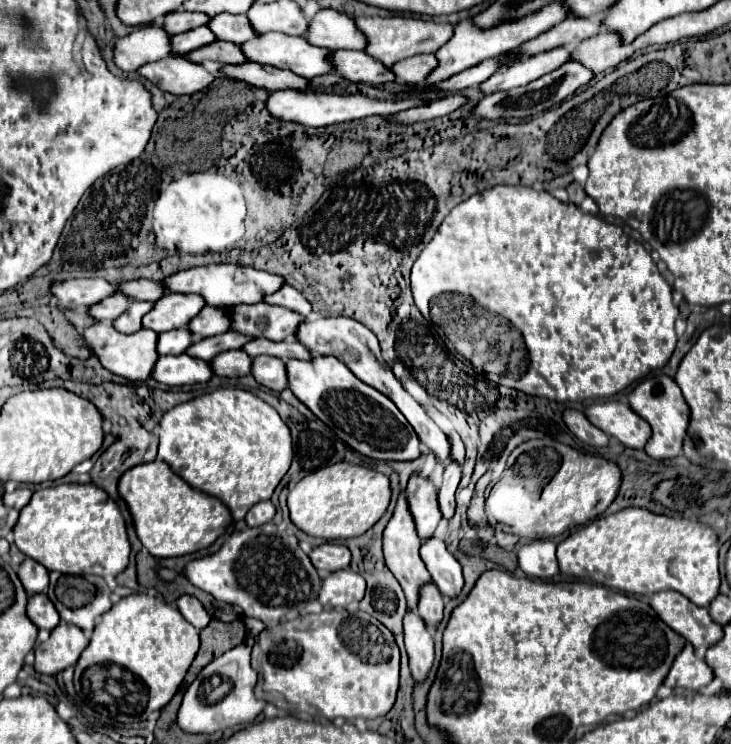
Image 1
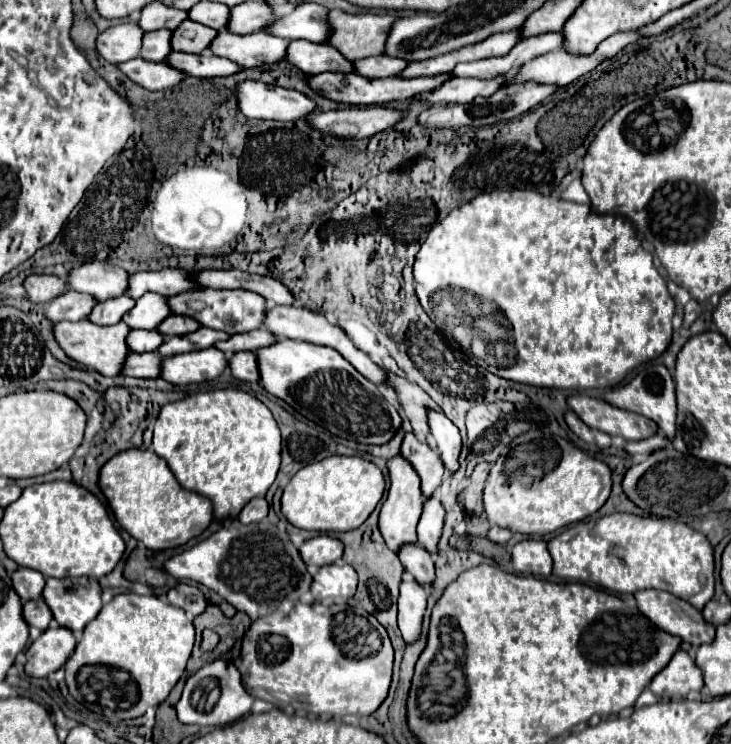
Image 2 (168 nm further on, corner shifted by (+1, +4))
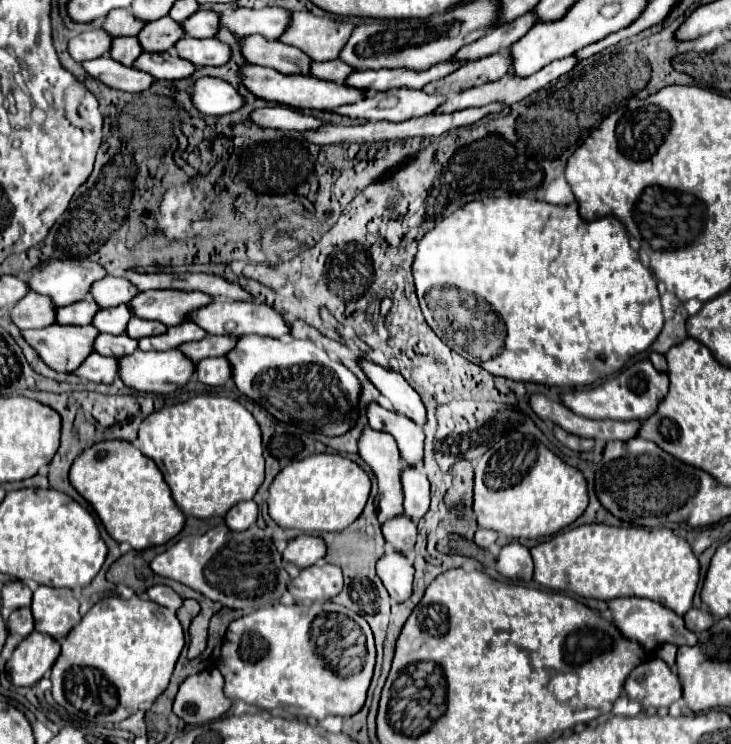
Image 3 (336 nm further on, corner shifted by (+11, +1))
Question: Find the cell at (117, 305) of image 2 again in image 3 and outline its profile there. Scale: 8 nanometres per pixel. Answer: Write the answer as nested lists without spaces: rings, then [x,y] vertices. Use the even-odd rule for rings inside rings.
[[[91,296],[83,298],[81,302],[73,302],[73,306],[57,308],[57,324],[75,324],[75,326],[91,324],[97,310],[99,306],[93,302]]]

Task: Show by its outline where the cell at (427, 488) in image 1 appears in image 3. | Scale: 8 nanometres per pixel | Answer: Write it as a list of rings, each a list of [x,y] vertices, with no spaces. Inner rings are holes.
[[[371,402],[367,406],[365,414],[369,418],[369,424],[375,430],[385,430],[395,438],[405,464],[415,466],[421,462],[421,458],[423,458],[423,430],[421,430],[421,426],[417,426],[413,420],[405,418],[403,414],[385,410],[377,402]]]

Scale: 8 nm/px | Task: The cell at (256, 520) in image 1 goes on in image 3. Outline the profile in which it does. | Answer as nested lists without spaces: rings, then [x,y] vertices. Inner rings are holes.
[[[253,500],[235,504],[225,516],[225,522],[233,532],[247,530],[249,526],[255,524],[255,520],[257,520],[257,504]]]

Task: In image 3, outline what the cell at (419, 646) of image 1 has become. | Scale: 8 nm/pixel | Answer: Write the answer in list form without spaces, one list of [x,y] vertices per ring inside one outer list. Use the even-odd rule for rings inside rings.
[[[389,548],[377,562],[377,576],[385,584],[393,602],[405,602],[411,596],[413,564],[409,556],[397,554],[397,550]]]

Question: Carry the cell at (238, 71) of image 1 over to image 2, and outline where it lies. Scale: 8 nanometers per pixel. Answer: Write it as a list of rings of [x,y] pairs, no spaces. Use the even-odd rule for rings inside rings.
[[[203,51],[203,55],[189,55],[189,53],[171,53],[169,65],[177,67],[179,71],[185,71],[187,75],[195,77],[227,77],[233,73],[243,71],[237,63],[231,63],[229,59],[211,55],[211,51]]]

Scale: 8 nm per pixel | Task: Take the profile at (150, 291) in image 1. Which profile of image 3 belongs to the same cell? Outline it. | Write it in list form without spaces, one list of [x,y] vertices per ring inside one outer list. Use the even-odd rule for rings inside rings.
[[[47,260],[31,270],[29,290],[49,296],[55,306],[73,304],[89,294],[93,282],[107,272],[89,260]]]

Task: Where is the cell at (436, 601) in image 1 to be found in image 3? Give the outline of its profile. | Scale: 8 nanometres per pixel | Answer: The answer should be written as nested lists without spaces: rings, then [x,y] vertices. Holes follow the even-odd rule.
[[[401,514],[401,518],[389,518],[389,522],[385,522],[383,536],[393,550],[409,554],[415,546],[417,526],[407,514]]]

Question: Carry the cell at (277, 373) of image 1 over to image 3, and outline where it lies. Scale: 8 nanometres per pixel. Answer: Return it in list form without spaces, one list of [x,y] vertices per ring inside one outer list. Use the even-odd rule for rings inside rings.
[[[205,358],[195,364],[195,374],[203,384],[221,386],[231,380],[231,366],[227,358]]]

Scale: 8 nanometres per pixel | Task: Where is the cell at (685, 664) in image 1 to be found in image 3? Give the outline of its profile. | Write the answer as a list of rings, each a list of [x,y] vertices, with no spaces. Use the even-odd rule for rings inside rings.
[[[651,658],[639,664],[625,680],[623,690],[643,708],[669,708],[681,698],[679,678],[661,658]]]

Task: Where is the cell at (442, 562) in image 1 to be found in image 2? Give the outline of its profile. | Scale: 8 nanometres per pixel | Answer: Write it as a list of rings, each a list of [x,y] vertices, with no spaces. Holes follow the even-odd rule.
[[[431,497],[423,503],[423,515],[417,525],[417,535],[419,535],[419,543],[423,543],[423,547],[427,547],[431,555],[439,555],[437,545],[441,539],[443,517],[445,517],[445,509],[437,497]]]

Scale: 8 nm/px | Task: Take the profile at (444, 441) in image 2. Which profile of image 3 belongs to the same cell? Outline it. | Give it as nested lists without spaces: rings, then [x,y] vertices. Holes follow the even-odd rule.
[[[365,358],[359,360],[359,366],[365,372],[365,376],[373,382],[373,386],[387,400],[391,400],[393,408],[399,414],[405,414],[419,426],[425,422],[425,406],[423,406],[419,394],[407,384],[407,380],[399,372],[395,372],[393,368],[385,368],[377,362],[369,362]]]

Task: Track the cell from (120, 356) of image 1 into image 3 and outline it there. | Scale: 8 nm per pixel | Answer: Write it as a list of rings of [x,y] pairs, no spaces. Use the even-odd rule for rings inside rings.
[[[61,324],[21,332],[27,344],[55,372],[75,370],[93,352],[93,340],[97,334],[99,332],[93,326]]]

